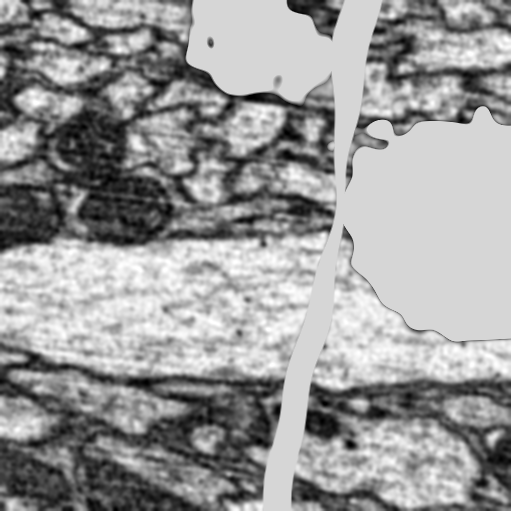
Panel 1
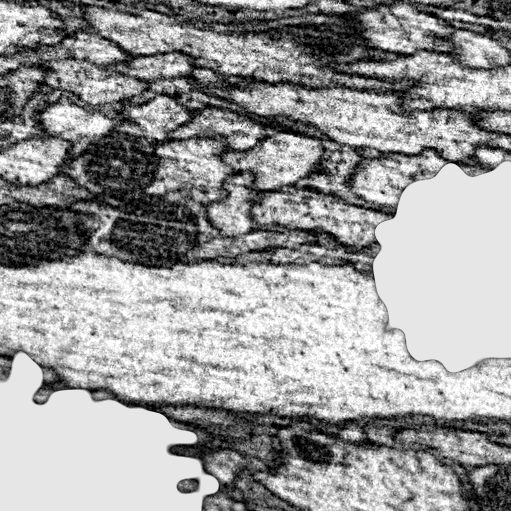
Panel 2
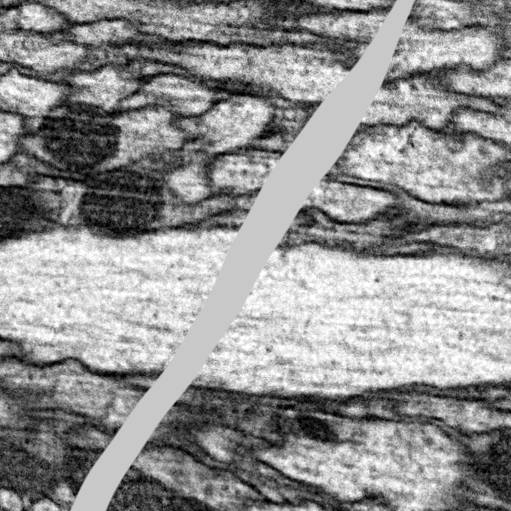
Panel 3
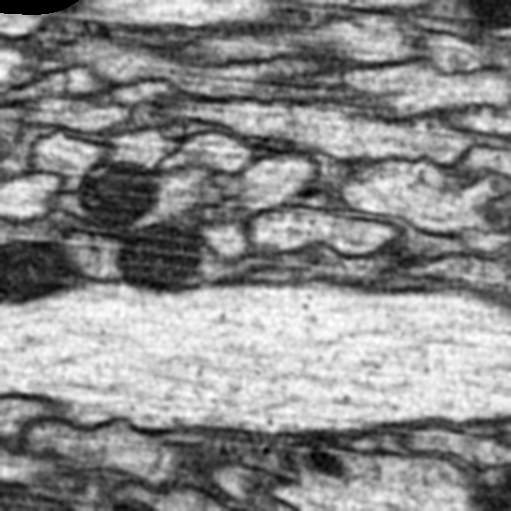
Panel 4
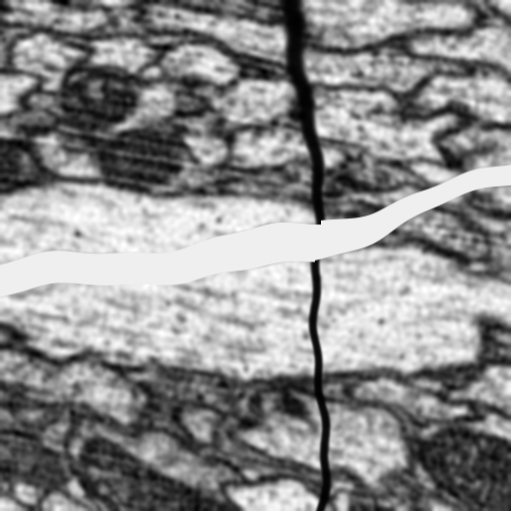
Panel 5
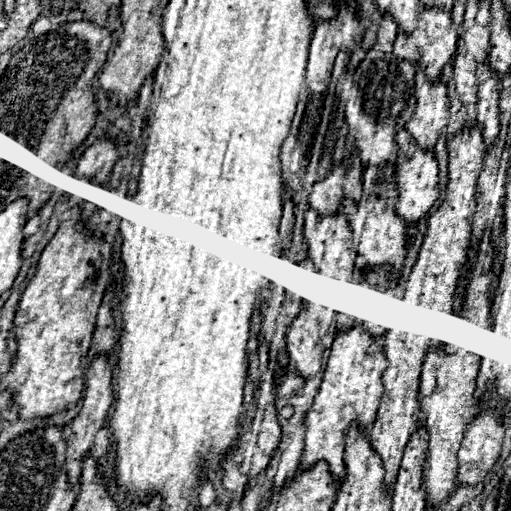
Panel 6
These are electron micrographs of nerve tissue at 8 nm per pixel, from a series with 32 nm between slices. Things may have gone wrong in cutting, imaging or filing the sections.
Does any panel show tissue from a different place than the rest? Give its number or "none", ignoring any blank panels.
none

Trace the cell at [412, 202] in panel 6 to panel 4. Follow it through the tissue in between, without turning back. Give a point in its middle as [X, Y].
[215, 150]

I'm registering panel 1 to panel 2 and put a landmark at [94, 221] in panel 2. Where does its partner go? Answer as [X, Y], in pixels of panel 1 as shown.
[64, 200]

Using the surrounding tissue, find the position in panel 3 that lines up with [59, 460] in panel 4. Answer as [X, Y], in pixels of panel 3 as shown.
[10, 399]

